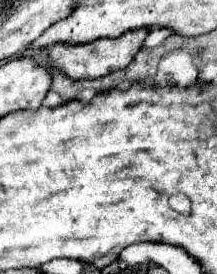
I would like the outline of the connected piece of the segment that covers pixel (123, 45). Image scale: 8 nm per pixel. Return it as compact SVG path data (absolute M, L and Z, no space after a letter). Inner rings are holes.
M130 30L128 34L122 34L120 38L100 38L100 42L88 42L88 46L52 46L48 50L50 64L54 64L56 70L66 74L72 80L92 80L102 78L114 70L126 68L134 54L140 50L144 38L148 36L148 30Z

